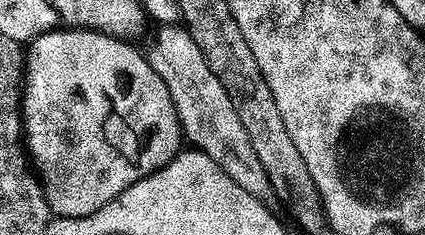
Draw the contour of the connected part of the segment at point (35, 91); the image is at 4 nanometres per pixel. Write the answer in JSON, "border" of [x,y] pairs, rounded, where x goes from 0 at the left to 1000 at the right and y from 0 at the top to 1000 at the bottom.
{"border":[[[139,123],[134,132],[106,132],[101,149],[87,149],[68,170],[56,217],[56,383],[47,409],[47,502],[56,562],[56,626],[75,681],[78,723],[99,783],[99,817],[108,826],[108,851],[120,902],[148,932],[176,932],[226,906],[245,872],[261,864],[275,830],[292,821],[320,770],[329,770],[360,728],[372,728],[398,677],[419,655],[433,609],[428,536],[419,523],[419,485],[405,447],[405,413],[376,345],[367,294],[344,255],[332,213],[313,200],[313,179],[287,157],[249,149],[242,132],[205,132],[200,123]]]}

